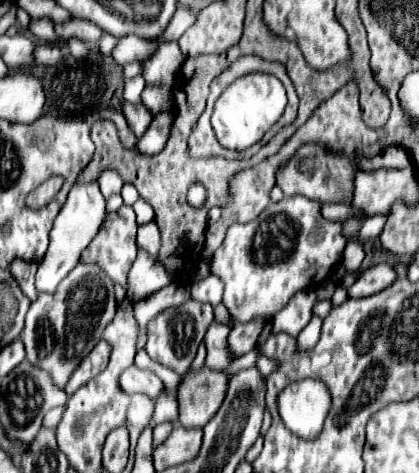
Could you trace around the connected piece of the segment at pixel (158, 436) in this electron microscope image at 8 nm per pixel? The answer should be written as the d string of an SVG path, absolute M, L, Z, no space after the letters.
M169 422L155 426L155 428L153 428L153 446L155 446L155 444L163 444L163 440L169 436L171 430L173 430L173 424L169 424Z

